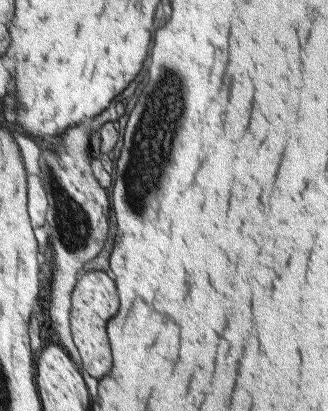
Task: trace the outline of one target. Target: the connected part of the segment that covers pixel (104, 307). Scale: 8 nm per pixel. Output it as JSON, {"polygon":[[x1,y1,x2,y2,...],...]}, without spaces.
{"polygon":[[99,270,83,272,72,296,72,313,70,314,72,333,81,350,86,371,99,380,113,370,113,352,111,352,111,344,107,336,107,322,118,312,119,292,117,292,115,280]]}

